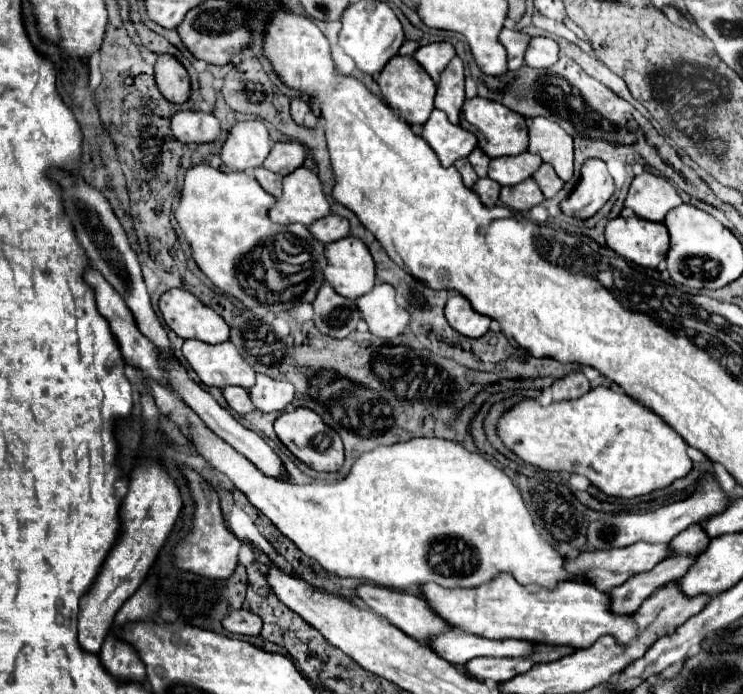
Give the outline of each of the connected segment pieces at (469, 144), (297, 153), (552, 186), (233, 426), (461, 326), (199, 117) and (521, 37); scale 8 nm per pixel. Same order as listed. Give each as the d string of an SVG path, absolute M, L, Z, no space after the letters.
M434 109L426 121L422 139L436 151L444 167L450 167L456 159L468 157L470 151L478 147L478 139L470 131L462 129L460 125L452 125L446 119L446 113L438 109Z
M288 141L288 143L276 143L272 147L270 155L264 161L264 167L274 173L288 175L296 167L302 167L304 161L306 161L306 147L302 143Z
M542 163L542 167L534 173L534 181L542 189L544 197L554 197L564 187L564 181L556 175L554 167L550 167L548 163Z
M172 359L166 367L170 367L170 383L176 387L178 395L182 397L182 401L184 401L186 405L190 405L190 407L198 413L198 417L206 423L206 427L210 427L210 431L214 431L220 439L224 439L224 441L226 441L228 445L232 445L238 453L242 453L246 459L250 459L264 475L278 477L278 475L286 473L280 457L264 443L264 439L262 439L256 431L250 431L250 429L246 429L244 425L240 425L224 407L220 407L220 405L212 399L212 395L208 395L200 385L196 385L196 383L192 381L192 377L186 373L186 369L184 369L182 365L178 365L176 359Z
M452 295L446 303L446 319L448 323L466 337L482 337L488 329L492 319L482 315L470 307L470 301L464 295Z
M180 111L172 117L174 137L182 143L210 143L222 133L220 121L212 113Z
M502 29L500 33L500 43L508 51L508 69L516 71L518 67L524 67L524 53L526 47L530 45L530 35L516 31L516 29Z

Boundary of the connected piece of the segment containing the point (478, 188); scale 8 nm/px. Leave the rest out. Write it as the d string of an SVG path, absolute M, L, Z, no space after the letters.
M478 179L476 185L474 185L474 191L480 195L480 201L486 205L486 207L494 207L498 205L498 195L500 195L500 185L494 183L492 179Z

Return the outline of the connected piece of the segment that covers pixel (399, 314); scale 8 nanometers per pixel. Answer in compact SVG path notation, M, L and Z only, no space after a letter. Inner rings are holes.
M378 283L370 293L356 299L362 319L368 323L370 333L380 339L394 339L404 333L410 323L406 309L398 307L396 291L390 283Z

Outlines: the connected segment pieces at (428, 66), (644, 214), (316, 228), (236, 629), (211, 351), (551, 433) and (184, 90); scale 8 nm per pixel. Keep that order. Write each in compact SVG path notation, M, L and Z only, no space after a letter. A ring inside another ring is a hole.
M440 41L440 43L428 43L422 45L416 53L414 59L426 69L426 73L438 81L438 75L446 69L446 63L450 63L450 59L456 55L456 49L452 43L448 41Z
M650 171L634 177L630 193L626 197L626 207L630 207L638 217L648 221L664 221L666 213L680 203L682 199L670 185L670 181Z
M336 213L314 221L308 229L310 229L310 233L312 233L316 239L320 239L324 245L328 245L328 243L332 243L332 241L338 241L338 239L342 239L342 237L346 237L346 235L350 233L350 225L346 223L346 219L338 217Z
M238 609L232 611L224 621L224 629L234 633L234 635L248 635L248 637L258 637L262 629L262 619L258 619L250 609Z
M188 339L184 341L182 355L204 385L240 385L250 389L256 383L254 369L238 355L238 349L230 341L210 345L198 339Z
M608 387L590 389L578 399L568 399L562 403L552 401L546 407L540 405L538 399L526 397L524 401L516 403L500 415L496 435L524 463L534 465L542 471L584 475L596 489L618 499L632 499L638 495L646 495L654 489L668 487L672 481L684 477L692 469L692 461L686 455L684 439L674 429L670 429L668 423L664 423L648 407L630 399L626 393L614 393Z
M158 55L154 71L156 85L170 103L186 103L190 99L190 75L174 55Z

